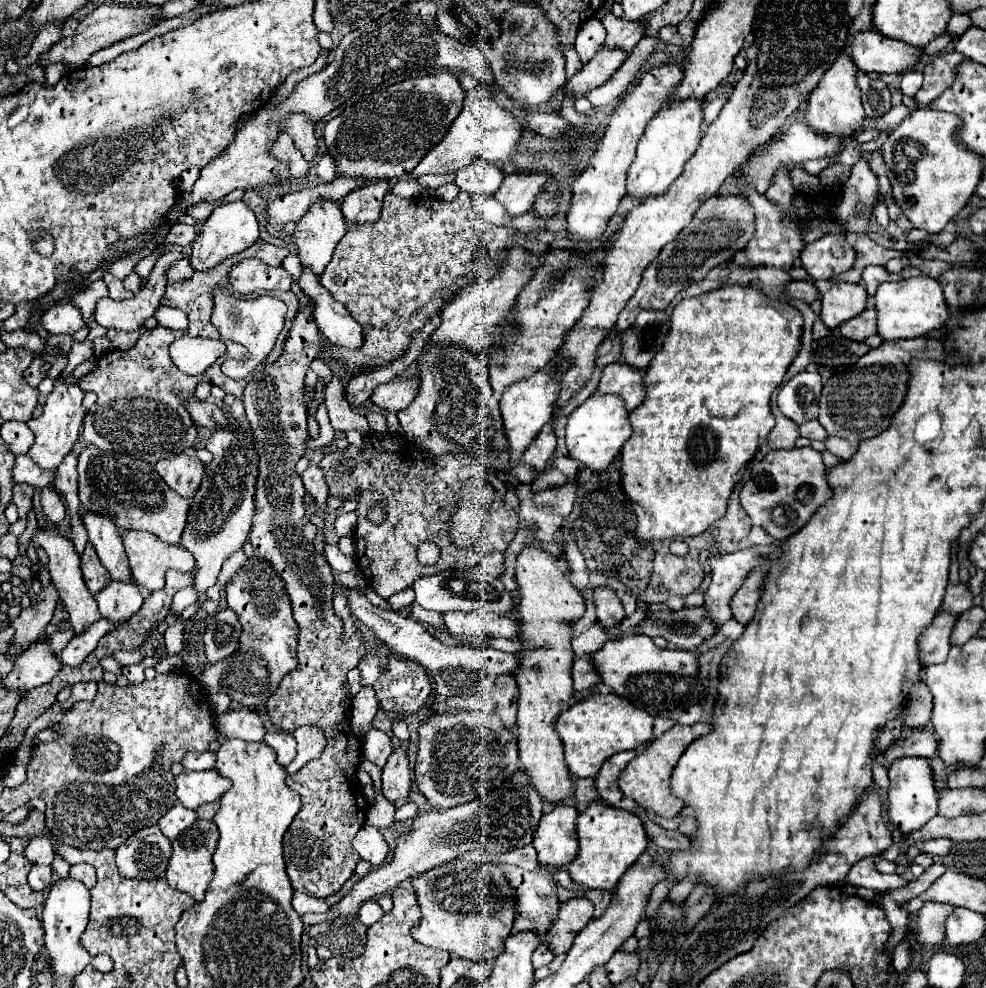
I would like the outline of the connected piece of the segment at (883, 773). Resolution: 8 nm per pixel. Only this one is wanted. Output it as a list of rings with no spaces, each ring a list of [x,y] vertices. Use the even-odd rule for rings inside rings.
[[[874,760],[874,762],[872,763],[872,770],[874,783],[879,786],[881,790],[887,792],[888,786],[890,784],[887,774],[887,768]]]

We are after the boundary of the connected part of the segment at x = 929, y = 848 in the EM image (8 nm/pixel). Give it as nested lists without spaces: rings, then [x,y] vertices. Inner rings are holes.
[[[940,838],[940,840],[930,840],[928,844],[916,844],[916,848],[930,856],[948,856],[954,848],[954,842]]]

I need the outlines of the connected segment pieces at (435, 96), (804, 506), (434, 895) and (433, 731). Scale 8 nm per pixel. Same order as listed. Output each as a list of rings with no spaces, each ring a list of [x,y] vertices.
[[[452,72],[398,82],[370,98],[348,106],[324,126],[328,154],[336,162],[336,176],[394,178],[410,174],[418,162],[442,140],[462,110],[464,90]]]
[[[804,446],[790,450],[772,450],[760,462],[754,462],[750,480],[740,492],[740,502],[754,526],[762,526],[772,538],[782,542],[790,534],[798,532],[830,496],[832,490],[826,482],[826,466],[820,452]]]
[[[442,864],[412,878],[412,888],[422,910],[422,918],[412,928],[416,942],[474,962],[494,960],[504,952],[504,940],[510,936],[514,920],[514,898],[498,868]]]
[[[444,712],[422,722],[418,732],[420,744],[414,778],[420,792],[434,808],[448,810],[478,796],[486,796],[518,770],[516,736],[512,732],[506,732],[502,722],[494,714]]]

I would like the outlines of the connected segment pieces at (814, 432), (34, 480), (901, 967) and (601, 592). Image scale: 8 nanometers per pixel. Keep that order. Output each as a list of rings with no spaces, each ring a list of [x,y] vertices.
[[[810,420],[802,426],[798,426],[798,432],[800,432],[800,436],[810,438],[810,440],[822,440],[822,442],[826,440],[826,430],[818,424],[818,420]]]
[[[26,454],[16,456],[14,482],[26,482],[26,484],[34,484],[36,488],[44,488],[50,486],[54,480],[56,480],[56,470],[38,468]]]
[[[904,940],[900,946],[898,946],[898,952],[894,952],[894,960],[892,960],[892,964],[894,964],[894,968],[896,968],[896,972],[904,972],[904,970],[908,970],[908,966],[910,966],[910,944]]]
[[[598,588],[598,590],[594,590],[594,604],[596,604],[598,624],[600,624],[604,630],[616,628],[616,626],[622,622],[622,618],[626,616],[620,598],[618,598],[612,590],[608,590],[608,588]]]

